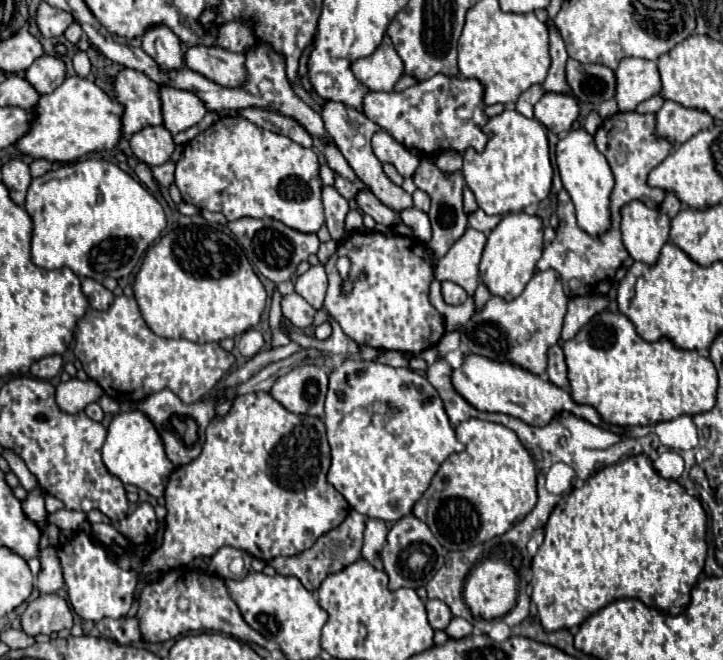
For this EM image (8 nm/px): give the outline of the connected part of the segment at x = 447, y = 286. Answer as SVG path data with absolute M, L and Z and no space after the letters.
M442 282L442 296L444 296L444 302L450 306L458 306L458 304L466 302L466 298L468 298L464 288L460 288L454 282Z

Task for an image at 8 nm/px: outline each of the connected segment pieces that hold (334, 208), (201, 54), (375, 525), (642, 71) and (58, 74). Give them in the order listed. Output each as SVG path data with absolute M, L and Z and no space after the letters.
M324 186L322 202L324 202L324 212L326 212L328 232L330 232L332 240L340 242L346 236L344 220L346 220L346 214L348 214L348 200L344 200L334 188Z
M194 46L188 48L186 54L186 66L202 76L206 76L208 80L226 86L226 88L238 88L240 84L244 84L244 80L248 78L246 72L246 58L244 54L234 54L234 52L226 52L218 46Z
M368 520L366 530L364 530L364 548L362 548L362 558L368 560L376 570L382 568L380 560L380 550L386 542L386 524L382 520Z
M624 58L616 68L616 102L620 112L632 112L640 102L660 92L660 72L654 62Z
M40 56L24 74L24 78L32 84L32 88L44 96L54 92L64 82L66 66L58 56Z

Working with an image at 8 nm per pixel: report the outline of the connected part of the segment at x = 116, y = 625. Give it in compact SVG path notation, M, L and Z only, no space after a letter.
M120 618L120 620L102 620L96 624L98 632L104 638L112 638L118 644L136 644L140 642L140 630L138 630L138 620L136 618Z

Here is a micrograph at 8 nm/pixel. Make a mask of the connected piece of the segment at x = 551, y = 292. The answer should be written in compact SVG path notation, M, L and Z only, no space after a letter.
M556 270L536 272L534 278L526 284L524 292L512 302L492 296L482 312L476 312L462 328L462 342L470 352L492 358L508 360L512 364L530 370L532 374L542 376L548 366L548 348L558 344L562 322L568 308L568 296L564 294L560 276Z

